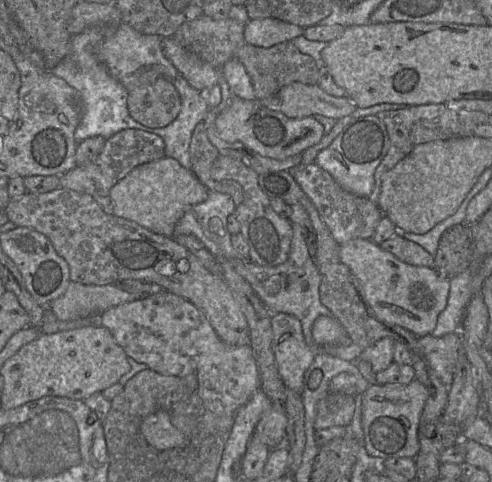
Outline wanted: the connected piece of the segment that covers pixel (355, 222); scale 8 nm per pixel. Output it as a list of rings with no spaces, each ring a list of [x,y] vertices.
[[[316,162],[305,167],[297,167],[293,176],[340,245],[357,238],[372,240],[382,217],[378,205],[375,205],[367,197],[355,195],[342,188],[331,174],[322,169]]]

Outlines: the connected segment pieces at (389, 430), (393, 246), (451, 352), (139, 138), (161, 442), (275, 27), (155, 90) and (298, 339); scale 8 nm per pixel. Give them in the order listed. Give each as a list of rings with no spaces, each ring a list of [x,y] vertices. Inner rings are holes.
[[[417,379],[409,384],[371,384],[361,397],[363,447],[375,458],[386,460],[407,457],[415,459],[419,443],[420,418],[428,398],[428,390]]]
[[[397,231],[379,246],[407,264],[433,268],[434,255],[427,252],[417,243],[406,239]]]
[[[458,332],[448,333],[442,337],[435,337],[429,334],[418,337],[418,353],[413,354],[420,354],[441,382],[449,387],[454,378],[459,349],[460,335]]]
[[[125,129],[105,140],[102,151],[93,162],[82,166],[76,165],[60,175],[60,187],[90,195],[106,214],[113,214],[110,199],[112,187],[139,165],[163,157],[165,157],[165,143],[160,136],[138,129]]]
[[[159,410],[140,424],[140,432],[153,448],[167,450],[184,443],[184,435],[171,423],[168,412]]]
[[[272,17],[250,19],[245,23],[244,39],[248,44],[269,48],[304,34],[304,28]]]
[[[164,78],[144,83],[127,95],[129,115],[149,128],[169,125],[179,114],[181,98],[176,87]]]
[[[273,313],[272,349],[280,378],[286,388],[303,393],[303,376],[312,364],[318,348],[306,343],[301,322],[293,315]]]

